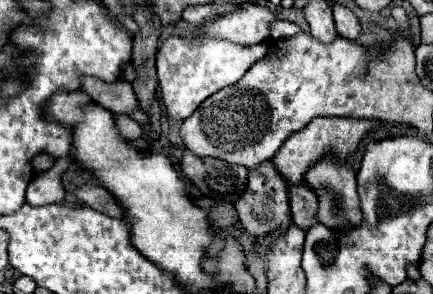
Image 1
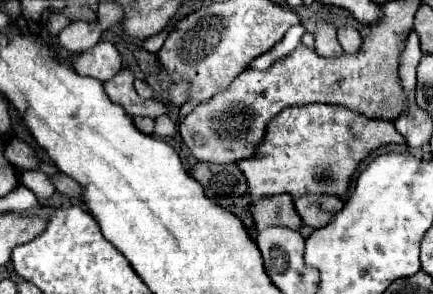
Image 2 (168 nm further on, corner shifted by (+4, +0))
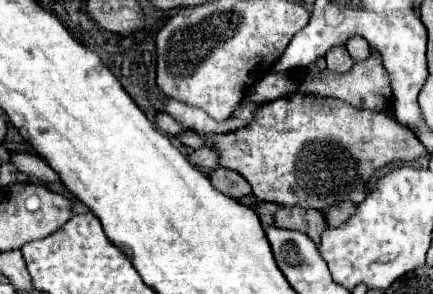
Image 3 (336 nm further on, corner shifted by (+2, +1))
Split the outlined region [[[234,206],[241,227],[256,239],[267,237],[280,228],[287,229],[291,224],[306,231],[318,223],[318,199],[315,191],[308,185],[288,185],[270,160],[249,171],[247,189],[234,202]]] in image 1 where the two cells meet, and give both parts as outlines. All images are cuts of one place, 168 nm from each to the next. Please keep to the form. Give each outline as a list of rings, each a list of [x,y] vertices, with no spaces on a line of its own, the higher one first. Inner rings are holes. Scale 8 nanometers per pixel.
[[[266,160],[251,169],[248,175],[247,189],[243,195],[234,202],[239,222],[246,232],[254,238],[264,238],[280,228],[287,229],[293,224],[289,205],[288,182],[279,175],[270,160]]]
[[[288,185],[288,195],[293,224],[306,231],[318,223],[318,199],[311,187]]]

